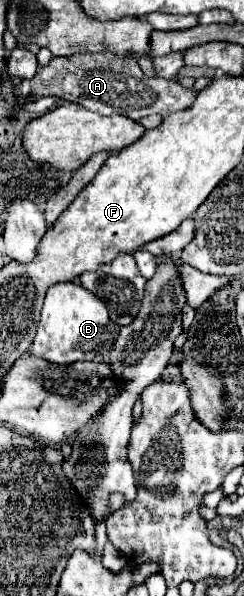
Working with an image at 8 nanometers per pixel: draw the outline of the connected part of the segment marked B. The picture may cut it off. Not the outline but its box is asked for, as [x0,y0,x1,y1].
[30,283,118,365]

